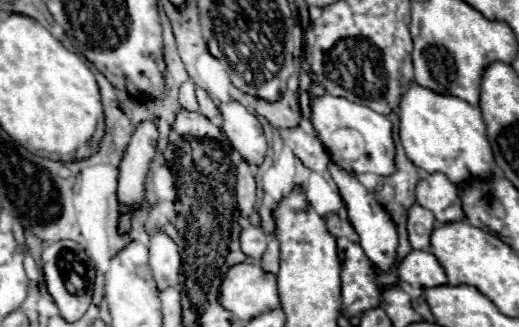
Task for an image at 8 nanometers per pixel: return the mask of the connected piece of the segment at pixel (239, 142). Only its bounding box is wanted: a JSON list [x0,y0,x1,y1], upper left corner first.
[218,100,266,164]

